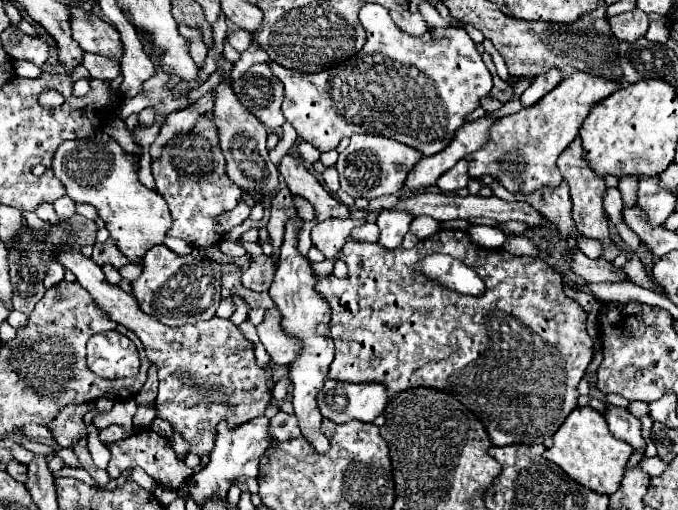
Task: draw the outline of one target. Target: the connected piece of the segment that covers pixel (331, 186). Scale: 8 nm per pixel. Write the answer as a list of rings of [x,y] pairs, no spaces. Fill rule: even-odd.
[[[327,167],[327,169],[323,171],[323,179],[325,179],[325,187],[327,187],[331,193],[335,193],[335,191],[339,189],[339,177],[337,177],[337,171],[335,171],[333,167]]]

